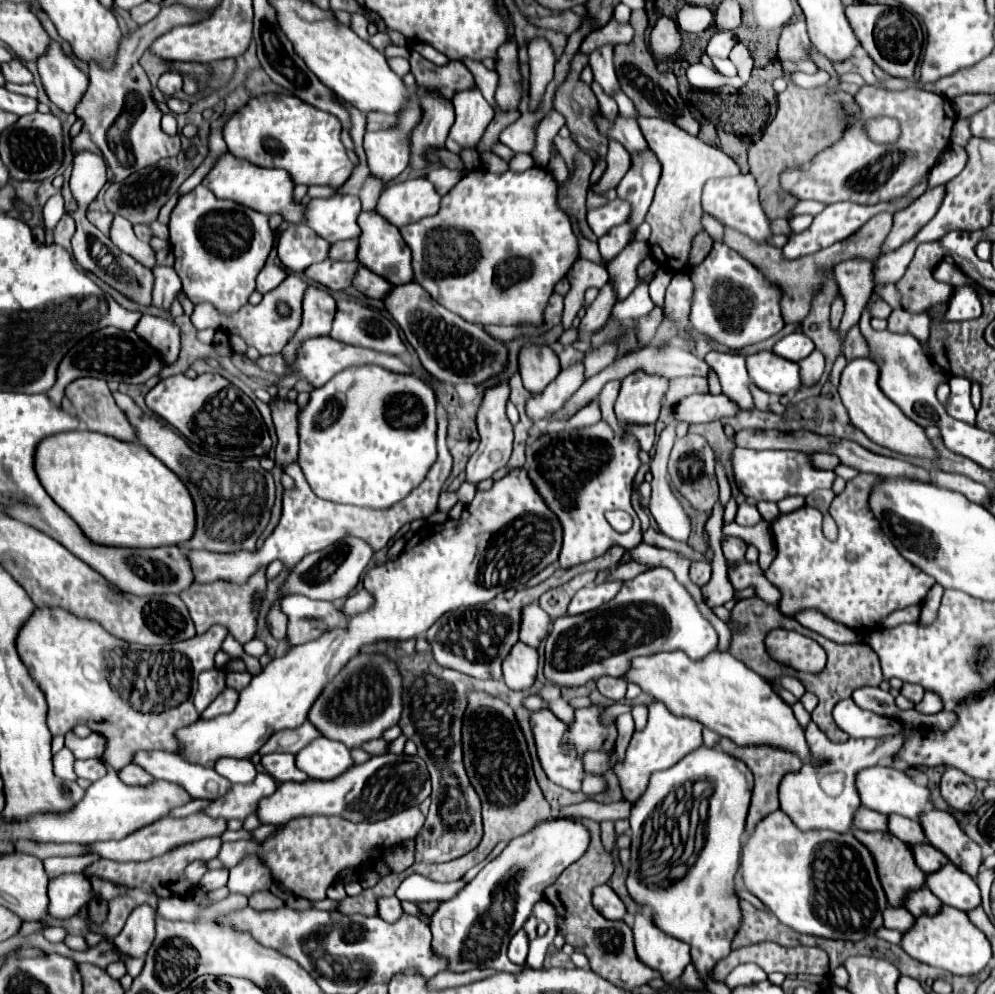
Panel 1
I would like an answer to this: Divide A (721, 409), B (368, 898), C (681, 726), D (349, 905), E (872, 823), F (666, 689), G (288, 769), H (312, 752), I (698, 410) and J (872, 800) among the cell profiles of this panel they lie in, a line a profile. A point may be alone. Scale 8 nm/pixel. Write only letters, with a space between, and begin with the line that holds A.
A I
B D
C
E
F
G
H
J

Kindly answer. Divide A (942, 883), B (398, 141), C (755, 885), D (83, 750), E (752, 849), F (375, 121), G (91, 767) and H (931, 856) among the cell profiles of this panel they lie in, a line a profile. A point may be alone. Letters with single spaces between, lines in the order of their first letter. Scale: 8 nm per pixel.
A
B
C E
D
F
G
H

